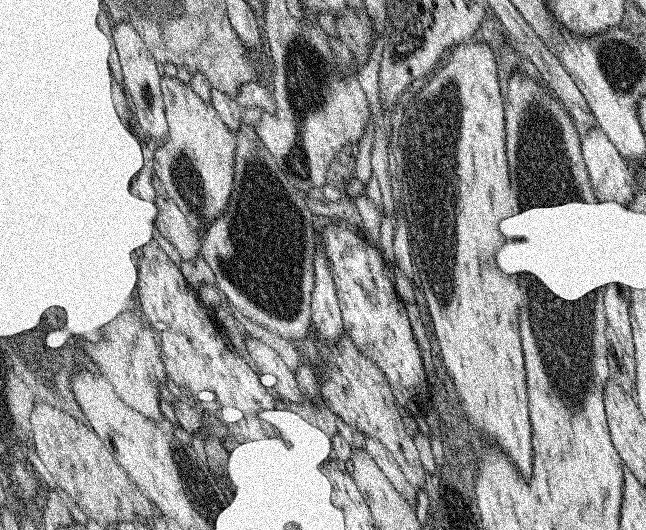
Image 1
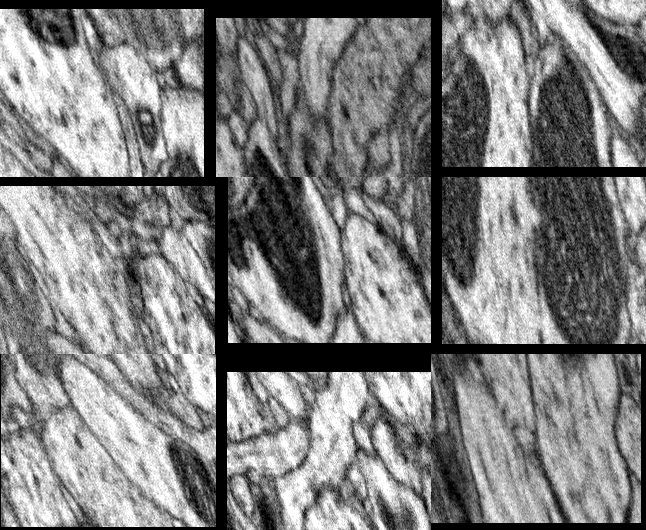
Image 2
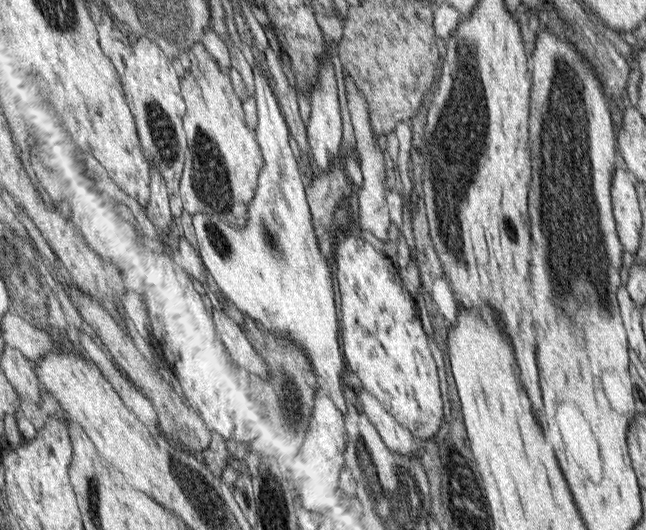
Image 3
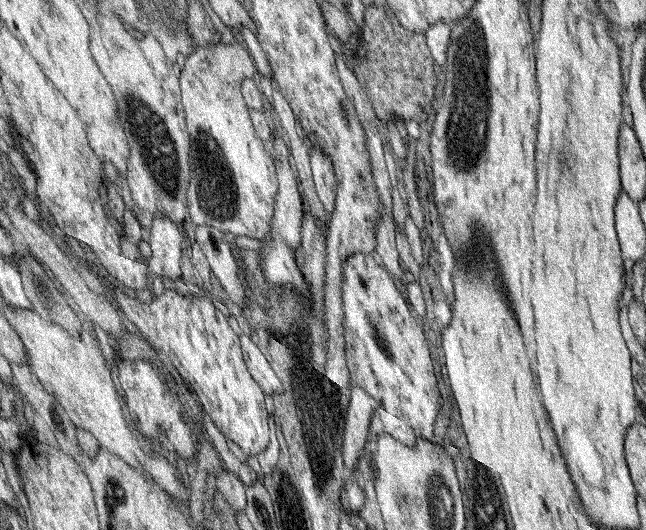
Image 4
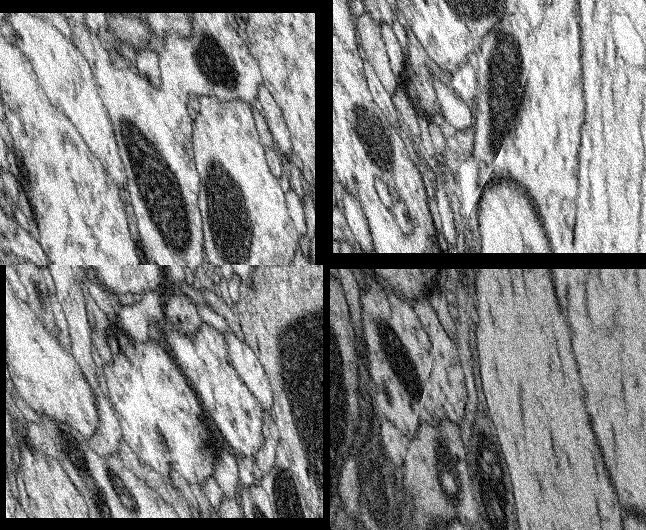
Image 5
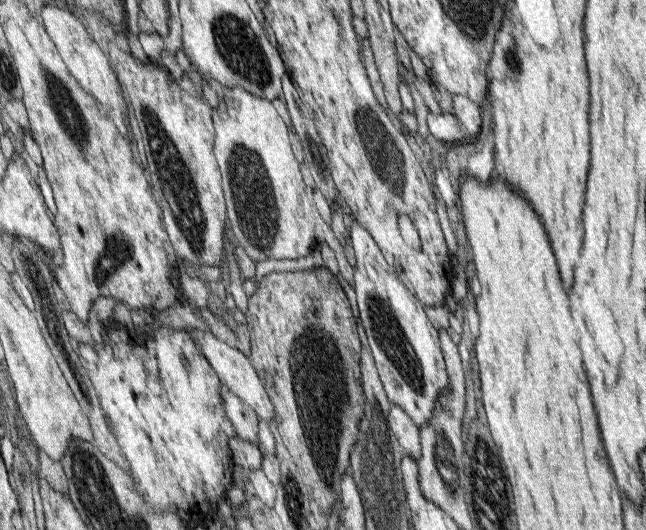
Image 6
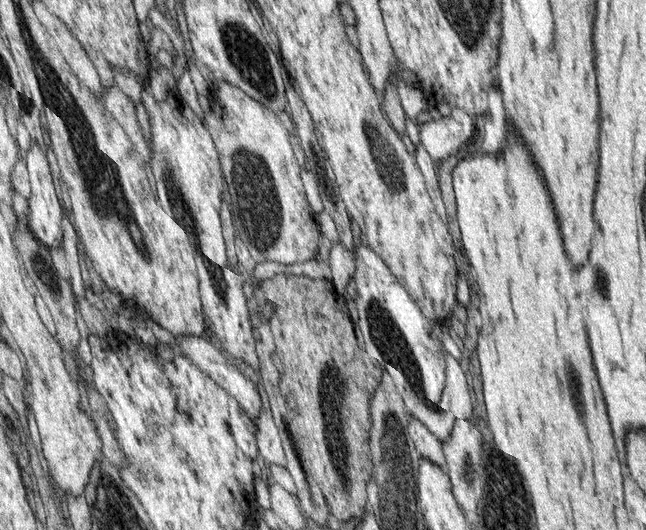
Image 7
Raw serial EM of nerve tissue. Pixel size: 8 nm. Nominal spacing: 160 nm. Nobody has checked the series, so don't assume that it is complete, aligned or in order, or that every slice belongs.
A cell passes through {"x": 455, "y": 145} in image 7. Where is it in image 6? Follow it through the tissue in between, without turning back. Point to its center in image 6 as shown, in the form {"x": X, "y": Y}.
{"x": 463, "y": 127}

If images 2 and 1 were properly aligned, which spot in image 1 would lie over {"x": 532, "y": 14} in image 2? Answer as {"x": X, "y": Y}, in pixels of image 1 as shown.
{"x": 521, "y": 24}

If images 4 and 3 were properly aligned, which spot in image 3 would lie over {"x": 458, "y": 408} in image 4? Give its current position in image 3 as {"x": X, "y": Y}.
{"x": 467, "y": 410}

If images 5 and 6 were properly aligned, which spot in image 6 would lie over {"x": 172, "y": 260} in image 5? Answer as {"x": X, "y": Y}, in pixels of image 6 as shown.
{"x": 184, "y": 235}

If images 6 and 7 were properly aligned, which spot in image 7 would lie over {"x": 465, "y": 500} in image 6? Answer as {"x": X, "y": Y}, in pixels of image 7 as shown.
{"x": 475, "y": 507}

